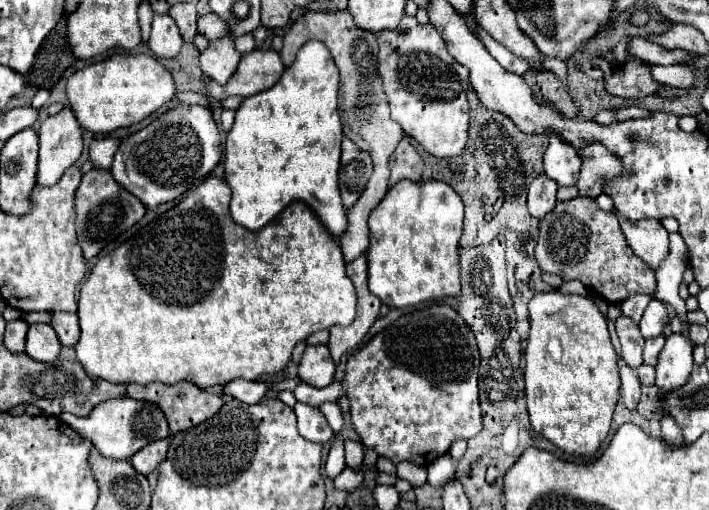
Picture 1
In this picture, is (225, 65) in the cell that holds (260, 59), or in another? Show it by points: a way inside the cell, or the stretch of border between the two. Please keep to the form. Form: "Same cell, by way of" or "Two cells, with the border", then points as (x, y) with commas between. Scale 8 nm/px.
Two cells, with the border (205, 80), (212, 79), (218, 84), (226, 85), (237, 70), (241, 55)

